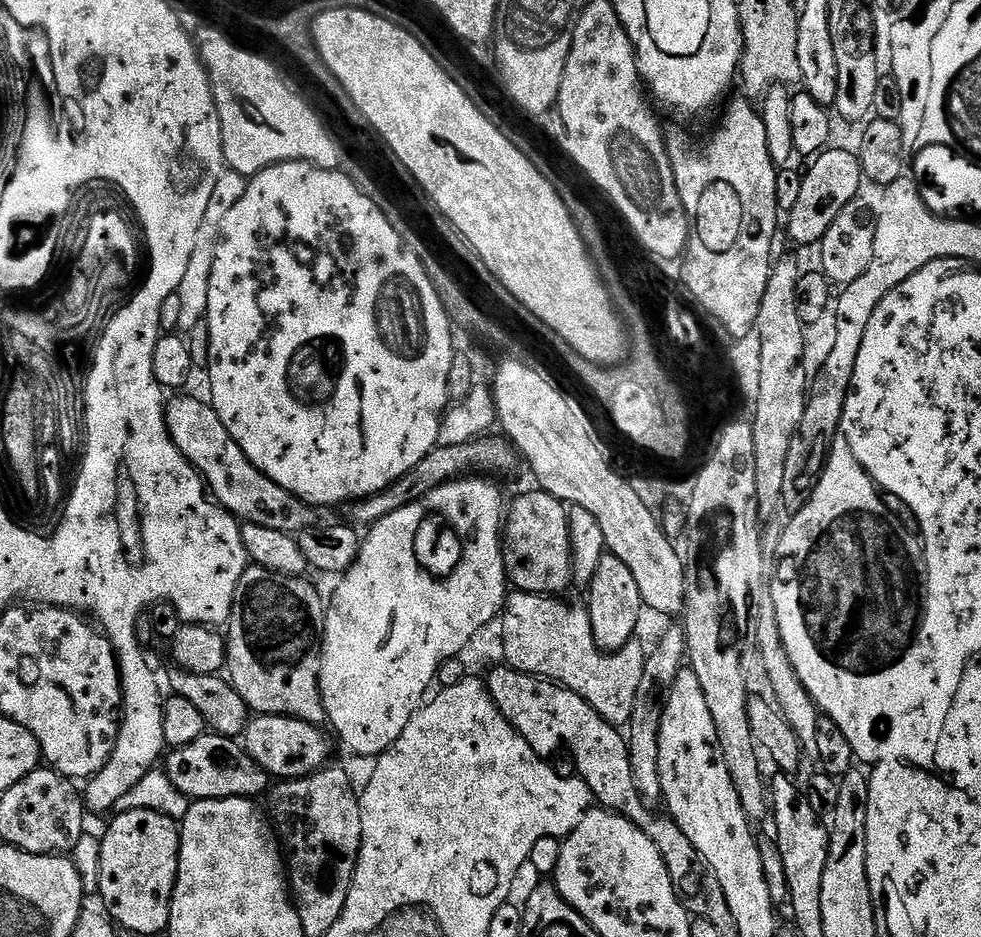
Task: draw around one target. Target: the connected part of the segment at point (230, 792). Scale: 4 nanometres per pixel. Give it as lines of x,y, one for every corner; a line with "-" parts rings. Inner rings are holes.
203,734
196,741
169,751
167,758
166,771
170,782
192,802
225,800
235,796
260,798
270,788
268,773
258,766
258,762
254,762
254,758
250,758
250,754
235,739
226,736

